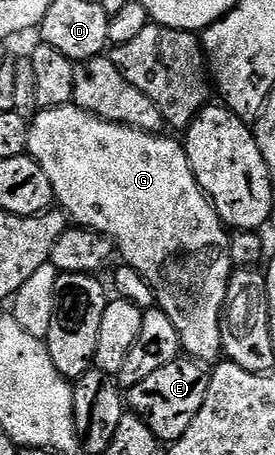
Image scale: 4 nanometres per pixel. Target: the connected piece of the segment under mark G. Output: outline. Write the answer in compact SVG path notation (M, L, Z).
M73 103L63 107L48 107L39 110L38 115L30 120L30 132L28 133L28 154L31 159L36 160L40 169L44 169L44 174L48 181L52 181L52 189L57 206L65 211L67 216L77 226L89 227L92 231L98 231L111 240L116 248L117 254L122 255L121 262L127 267L136 269L148 285L152 285L156 306L168 317L172 317L172 325L180 333L182 350L189 358L199 361L217 360L223 354L222 350L222 321L224 318L224 308L226 298L230 292L230 276L232 274L232 264L230 261L230 235L228 228L223 223L221 217L216 213L216 209L210 204L210 198L203 193L196 177L192 173L192 165L186 156L186 148L181 142L174 139L165 139L165 134L140 131L136 127L127 127L124 123L110 123L107 119L97 119L92 113L84 109L75 107Z

